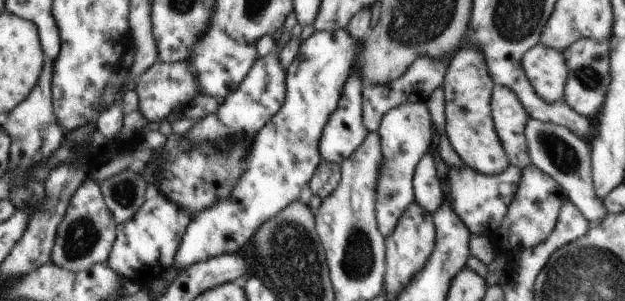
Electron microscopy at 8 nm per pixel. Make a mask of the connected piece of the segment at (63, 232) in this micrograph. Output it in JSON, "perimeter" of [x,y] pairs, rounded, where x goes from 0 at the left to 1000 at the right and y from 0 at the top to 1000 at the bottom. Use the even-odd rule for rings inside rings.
{"perimeter":[[[144,591],[134,601],[114,654],[106,714],[93,748],[82,860],[93,887],[115,907],[141,900],[155,874],[171,874],[186,794],[187,734],[170,684],[158,611]]]}

